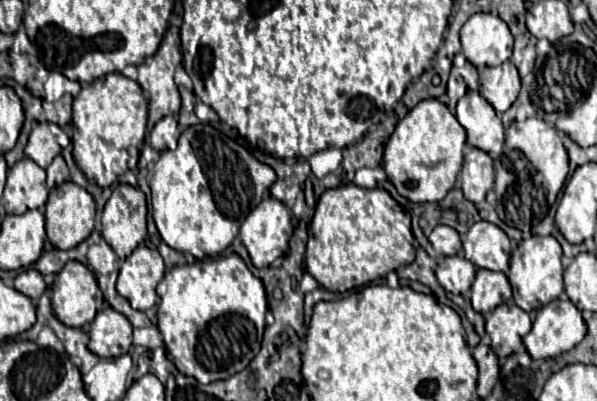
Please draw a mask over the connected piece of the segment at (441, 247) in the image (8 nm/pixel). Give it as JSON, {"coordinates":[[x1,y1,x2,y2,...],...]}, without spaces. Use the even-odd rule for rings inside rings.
{"coordinates":[[436,225,434,231,428,235,436,255,460,255,462,243,458,237,458,231,454,231,448,225]]}

